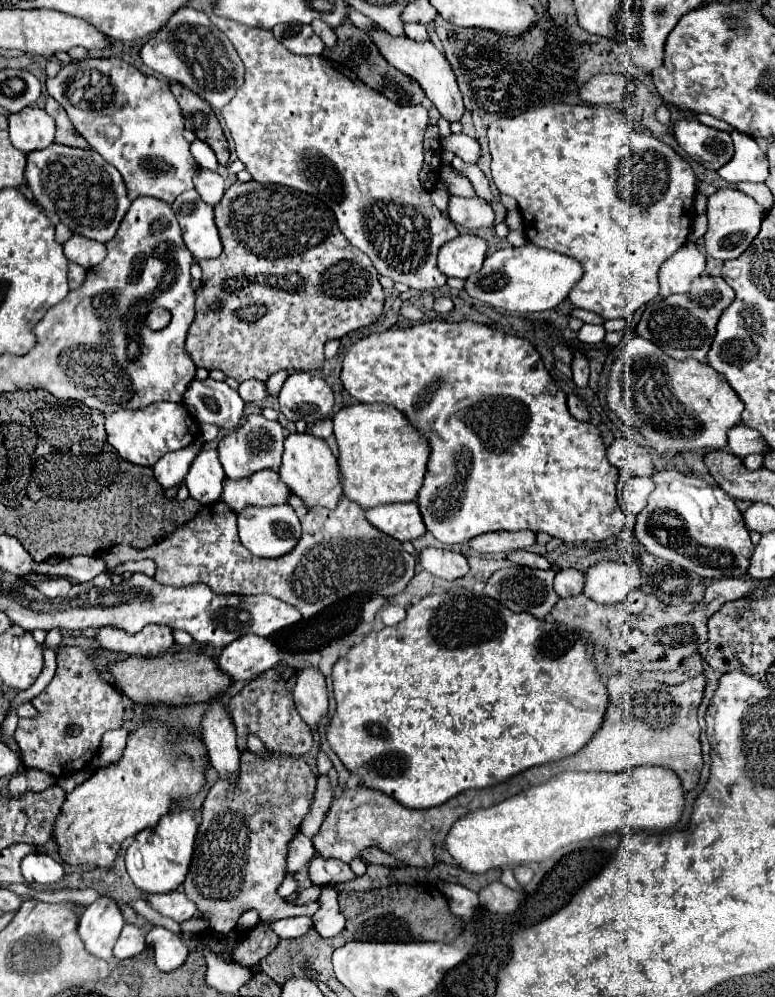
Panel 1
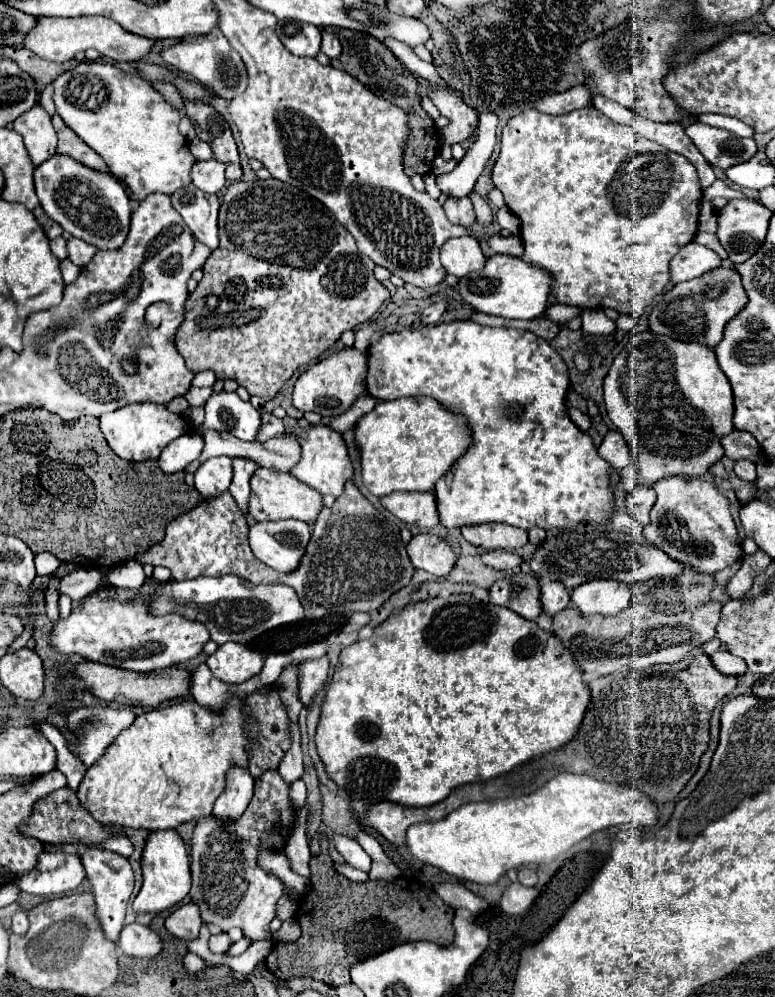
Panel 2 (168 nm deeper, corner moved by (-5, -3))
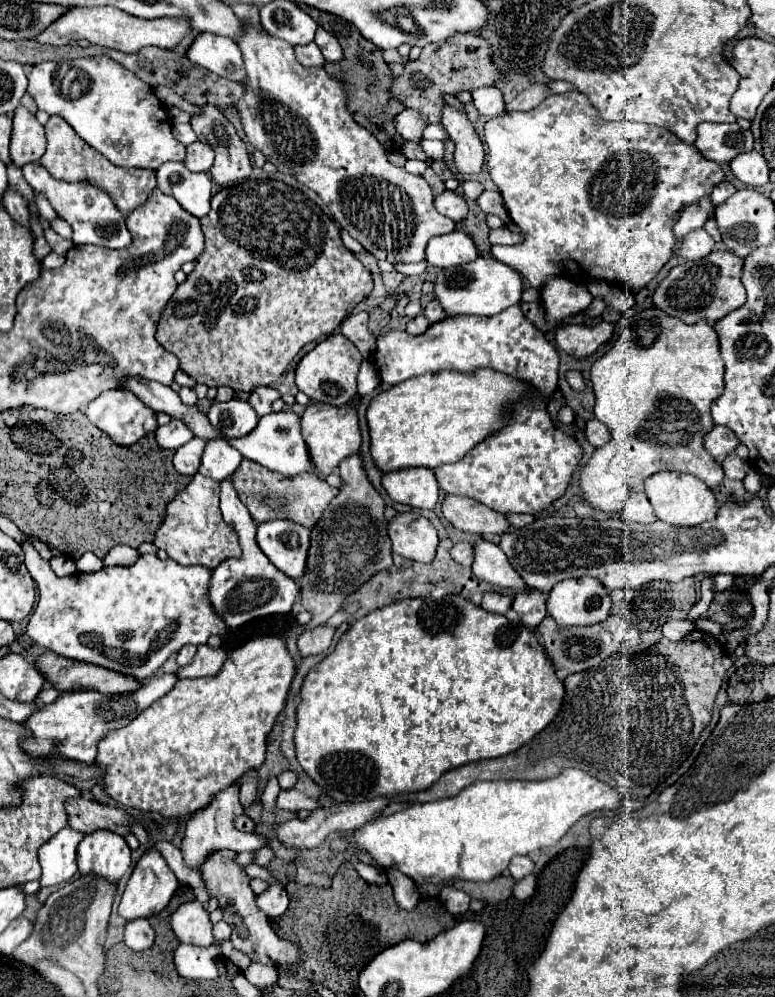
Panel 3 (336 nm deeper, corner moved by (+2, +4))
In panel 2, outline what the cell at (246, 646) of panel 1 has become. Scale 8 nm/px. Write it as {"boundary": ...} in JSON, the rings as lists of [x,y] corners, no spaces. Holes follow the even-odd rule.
{"boundary":[[[226,642],[206,660],[210,672],[226,684],[242,684],[256,676],[264,666],[264,654],[244,644]]]}

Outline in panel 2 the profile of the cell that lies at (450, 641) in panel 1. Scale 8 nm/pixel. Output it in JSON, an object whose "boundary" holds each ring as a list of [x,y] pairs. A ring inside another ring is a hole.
{"boundary":[[[456,594],[450,598],[434,598],[430,602],[416,602],[400,610],[400,614],[390,616],[380,626],[374,628],[372,636],[360,638],[354,644],[346,646],[340,654],[340,662],[334,670],[332,682],[326,688],[326,696],[322,702],[322,714],[316,726],[316,752],[324,762],[326,774],[338,788],[346,788],[352,800],[360,800],[364,804],[378,804],[384,800],[404,804],[404,806],[432,806],[444,800],[452,788],[468,782],[484,782],[504,772],[510,772],[514,766],[556,750],[572,740],[572,734],[580,728],[580,720],[584,716],[584,706],[588,706],[588,686],[582,682],[582,672],[576,668],[570,652],[560,648],[560,642],[552,632],[544,632],[536,626],[536,622],[516,616],[516,612],[484,604],[470,594]]]}

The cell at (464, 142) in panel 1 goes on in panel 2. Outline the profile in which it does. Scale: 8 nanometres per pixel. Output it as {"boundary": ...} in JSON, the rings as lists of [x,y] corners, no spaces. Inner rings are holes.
{"boundary":[[[480,112],[480,124],[478,124],[478,136],[472,148],[466,152],[466,156],[458,162],[458,166],[450,174],[442,174],[436,178],[438,188],[446,196],[468,196],[486,168],[492,148],[494,148],[494,130],[498,124],[498,116],[492,112]]]}

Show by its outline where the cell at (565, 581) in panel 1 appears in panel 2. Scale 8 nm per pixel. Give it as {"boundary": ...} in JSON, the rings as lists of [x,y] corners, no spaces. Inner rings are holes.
{"boundary":[[[556,582],[542,584],[540,586],[540,604],[542,604],[542,614],[554,616],[570,604],[570,592],[562,584],[556,584]]]}

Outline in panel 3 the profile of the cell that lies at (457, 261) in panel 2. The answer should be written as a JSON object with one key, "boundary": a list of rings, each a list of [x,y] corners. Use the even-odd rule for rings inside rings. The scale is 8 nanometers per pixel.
{"boundary":[[[451,231],[447,235],[433,237],[427,245],[427,263],[435,267],[453,267],[477,259],[473,239],[463,231]]]}

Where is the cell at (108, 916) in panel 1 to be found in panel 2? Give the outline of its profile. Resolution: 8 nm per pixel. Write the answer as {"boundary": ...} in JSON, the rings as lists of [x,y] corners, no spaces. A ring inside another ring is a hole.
{"boundary":[[[86,848],[82,854],[82,864],[86,870],[86,878],[92,884],[92,894],[96,898],[96,916],[102,922],[104,934],[108,940],[116,942],[118,934],[124,926],[124,914],[126,914],[126,902],[132,894],[134,888],[134,872],[126,856],[110,852],[110,850],[100,850],[100,848]]]}

